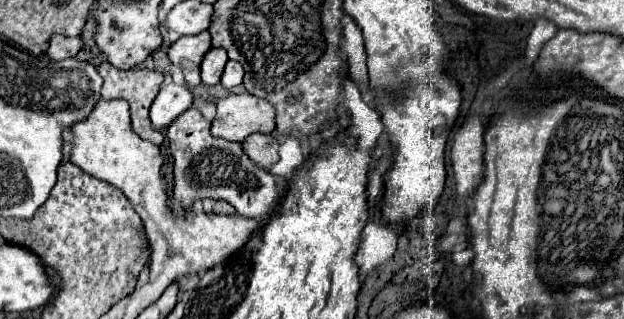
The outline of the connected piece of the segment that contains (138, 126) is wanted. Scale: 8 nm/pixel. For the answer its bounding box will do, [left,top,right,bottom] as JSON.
[98,64,164,144]

